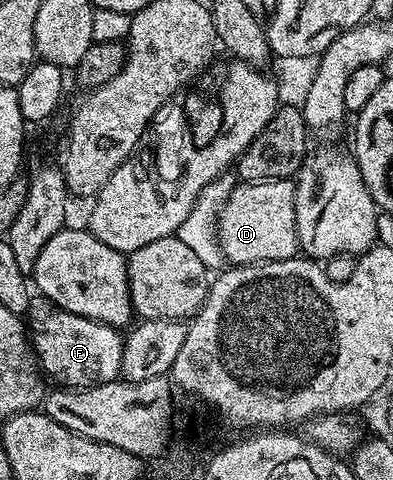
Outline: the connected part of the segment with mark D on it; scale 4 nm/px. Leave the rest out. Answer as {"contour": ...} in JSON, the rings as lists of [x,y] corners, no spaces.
{"contour":[[[293,180],[247,181],[235,184],[232,195],[222,208],[222,216],[218,219],[218,241],[222,245],[225,260],[231,266],[258,265],[261,261],[283,261],[289,257],[299,256],[294,186]]]}

